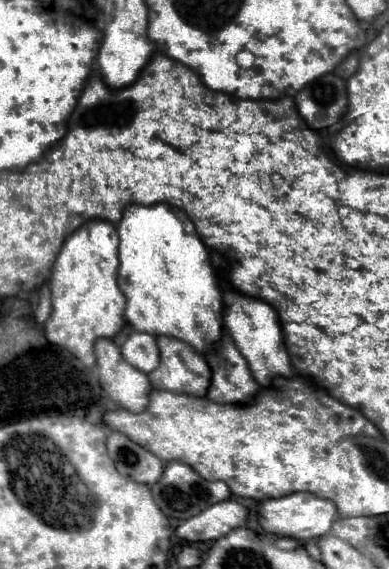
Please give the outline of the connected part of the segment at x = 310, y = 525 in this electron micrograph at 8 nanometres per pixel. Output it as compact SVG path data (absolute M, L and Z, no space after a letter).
M293 493L293 495L281 497L281 499L267 499L260 503L257 518L265 533L307 541L307 539L317 539L317 537L325 535L331 529L333 521L339 519L339 515L337 515L335 503L329 499L321 499L321 497L309 495L309 493Z

